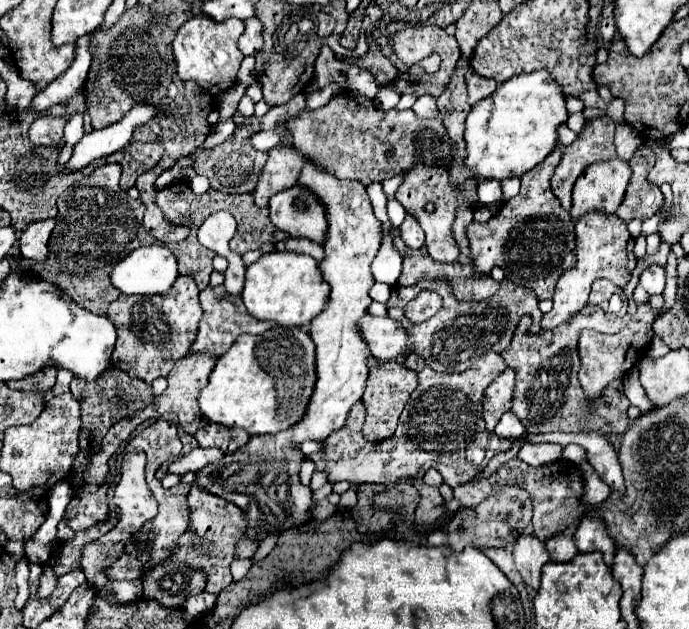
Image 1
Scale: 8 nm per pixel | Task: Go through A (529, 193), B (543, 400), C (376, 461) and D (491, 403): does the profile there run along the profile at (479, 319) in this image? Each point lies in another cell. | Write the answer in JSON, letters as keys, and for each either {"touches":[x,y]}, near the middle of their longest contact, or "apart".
{"A":{"touches":[522,285]},"B":{"touches":[511,341]},"C":{"touches":[453,372]},"D":"apart"}

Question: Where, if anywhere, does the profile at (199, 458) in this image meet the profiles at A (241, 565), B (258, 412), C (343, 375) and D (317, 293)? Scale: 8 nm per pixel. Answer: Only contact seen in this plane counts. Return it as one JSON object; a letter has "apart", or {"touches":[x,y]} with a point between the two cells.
{"A":"apart","B":"apart","C":{"touches":[210,464]},"D":"apart"}

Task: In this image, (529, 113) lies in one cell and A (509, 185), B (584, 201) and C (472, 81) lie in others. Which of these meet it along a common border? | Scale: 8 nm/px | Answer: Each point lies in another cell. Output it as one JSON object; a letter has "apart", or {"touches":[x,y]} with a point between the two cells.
{"A":{"touches":[511,177]},"B":"apart","C":{"touches":[486,96]}}

